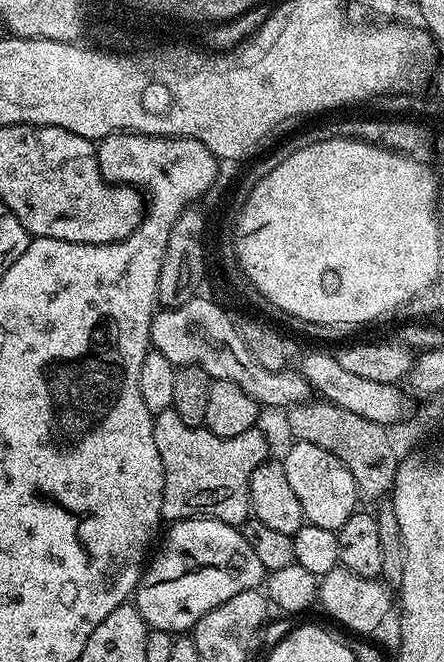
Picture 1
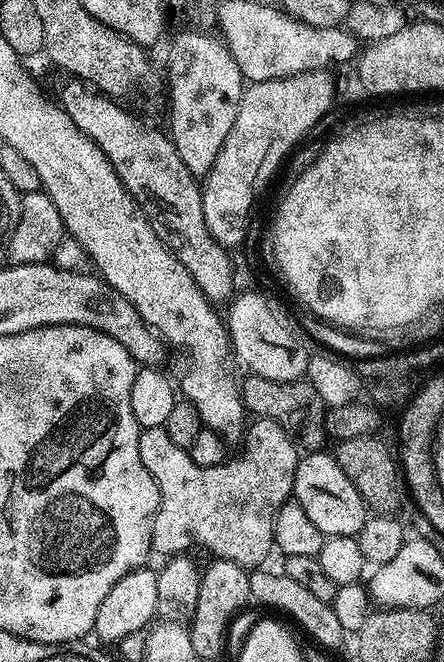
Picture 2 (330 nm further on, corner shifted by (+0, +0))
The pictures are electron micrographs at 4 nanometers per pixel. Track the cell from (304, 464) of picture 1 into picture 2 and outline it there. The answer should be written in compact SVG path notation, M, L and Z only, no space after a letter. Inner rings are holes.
M312 450L307 454L301 455L300 464L294 474L294 486L292 496L295 503L306 510L310 522L318 526L318 530L324 532L325 537L330 536L355 536L359 537L362 526L368 521L370 509L365 504L362 494L356 489L356 483L338 466L335 455L328 456L324 450Z

